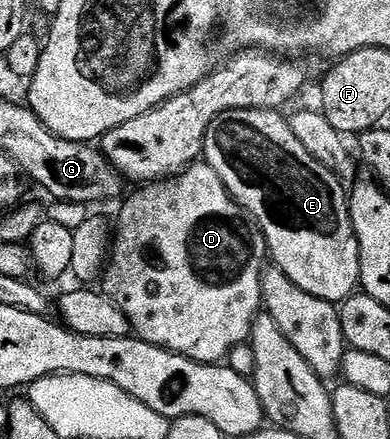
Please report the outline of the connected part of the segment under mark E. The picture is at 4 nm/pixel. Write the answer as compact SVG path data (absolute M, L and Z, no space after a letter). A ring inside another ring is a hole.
M273 109L224 112L209 124L208 134L204 138L202 157L207 165L213 168L213 172L217 172L217 176L221 176L225 188L235 197L236 202L254 218L259 226L259 231L263 234L263 239L267 241L270 261L274 265L281 267L285 272L285 276L289 276L289 280L293 280L293 284L297 284L297 288L301 288L326 302L342 304L344 300L356 293L359 286L359 245L357 244L357 236L353 232L353 220L349 216L349 208L347 207L349 194L344 183L339 181L336 174L329 168L325 168L325 164L321 164L321 160L309 156L309 148L305 148L305 144L301 144L301 140L297 140L297 136L293 136L290 121L286 117L282 118L283 116L280 111Z

